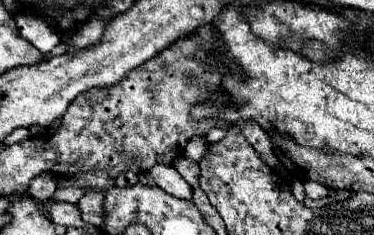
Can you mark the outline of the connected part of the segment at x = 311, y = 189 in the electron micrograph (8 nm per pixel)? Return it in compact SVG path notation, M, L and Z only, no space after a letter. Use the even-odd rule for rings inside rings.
M308 181L303 184L306 196L312 200L321 199L329 194L328 188L317 182Z

